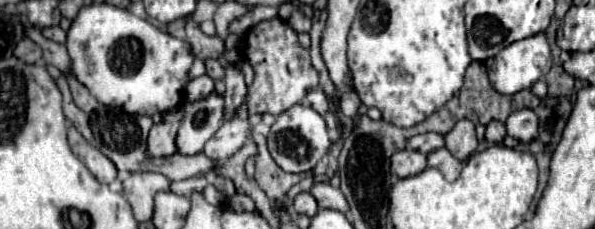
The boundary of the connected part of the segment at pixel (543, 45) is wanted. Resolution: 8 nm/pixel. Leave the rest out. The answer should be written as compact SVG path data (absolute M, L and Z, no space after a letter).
M545 33L511 43L499 55L495 55L493 59L487 59L485 67L489 73L491 85L503 95L513 95L513 93L519 93L523 89L531 89L531 85L541 75L547 75L551 69L551 49L549 49L549 43L545 39Z

